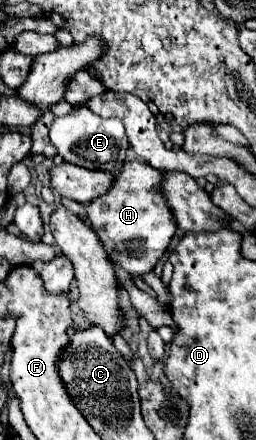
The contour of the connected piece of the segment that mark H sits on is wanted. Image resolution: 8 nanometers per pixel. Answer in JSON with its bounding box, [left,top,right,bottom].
[87,161,177,275]

